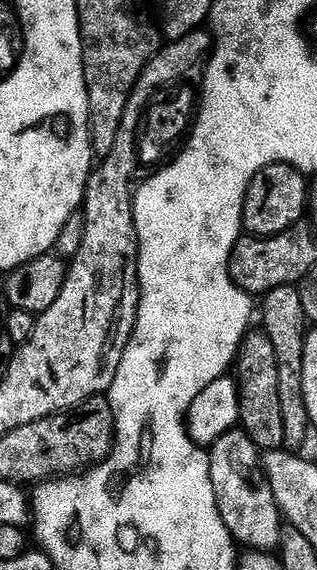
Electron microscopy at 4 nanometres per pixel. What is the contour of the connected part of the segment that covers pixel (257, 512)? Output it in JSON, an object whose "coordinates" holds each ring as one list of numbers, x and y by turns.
{"coordinates":[[244,430,223,434,208,449,211,482,215,486,217,509,238,545,251,550,273,552,281,547,283,517,275,502,275,494,265,475,262,453]]}

